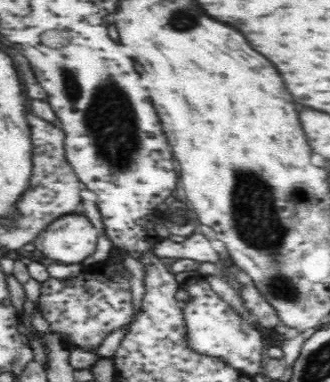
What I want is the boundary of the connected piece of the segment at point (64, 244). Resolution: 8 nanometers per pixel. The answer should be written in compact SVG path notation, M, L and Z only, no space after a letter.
M82 211L53 221L39 238L37 248L57 262L81 263L95 253L101 233Z

